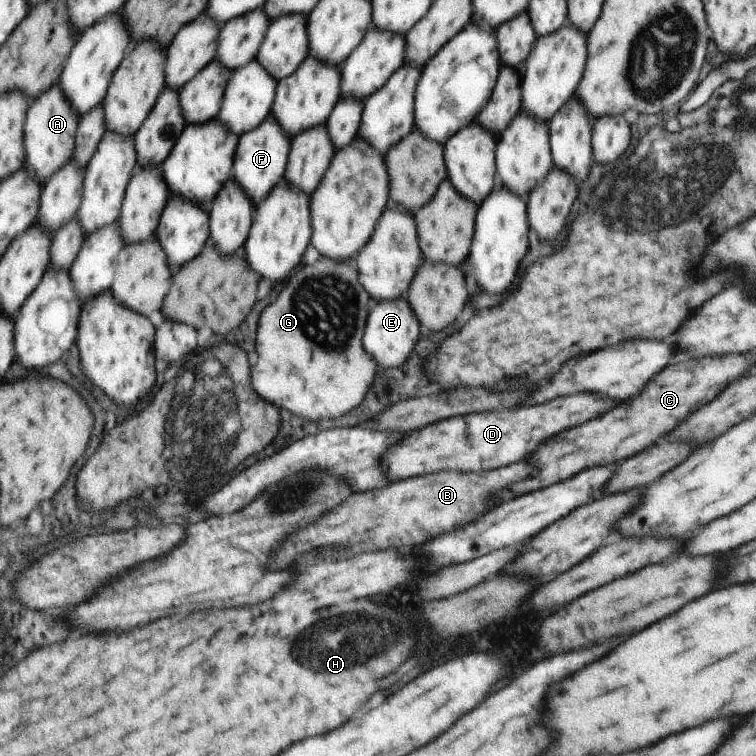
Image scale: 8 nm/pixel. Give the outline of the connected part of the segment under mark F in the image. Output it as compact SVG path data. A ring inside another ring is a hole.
M269 116L261 126L240 137L233 177L239 184L243 184L243 189L246 190L250 200L258 203L265 199L270 191L283 180L286 163L289 162L290 143L291 138L287 136L282 125L275 120L275 116Z

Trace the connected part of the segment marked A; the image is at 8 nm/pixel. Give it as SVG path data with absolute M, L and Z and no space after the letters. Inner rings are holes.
M55 84L49 92L44 92L33 100L31 112L27 115L25 167L35 174L37 180L45 184L51 176L71 163L75 147L78 146L78 130L81 124L82 118L79 118L79 112L75 112L71 100L67 100L67 92L63 92L61 84Z

